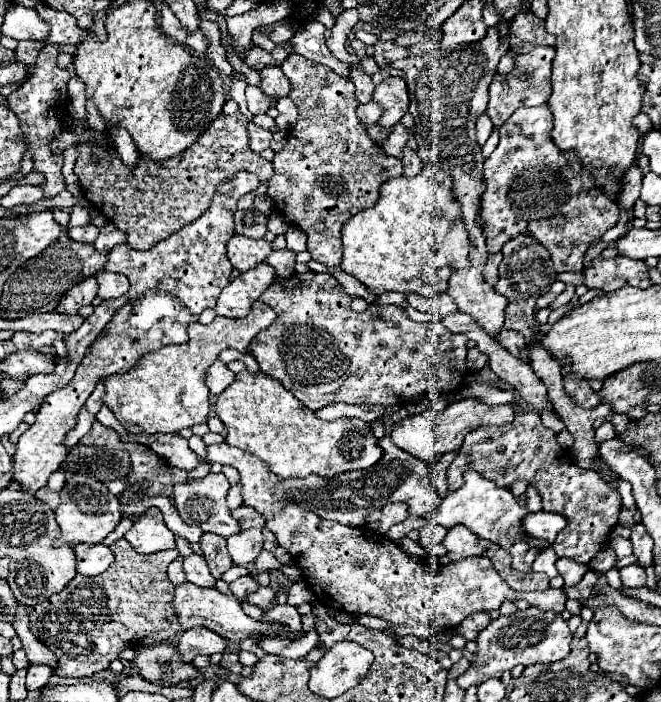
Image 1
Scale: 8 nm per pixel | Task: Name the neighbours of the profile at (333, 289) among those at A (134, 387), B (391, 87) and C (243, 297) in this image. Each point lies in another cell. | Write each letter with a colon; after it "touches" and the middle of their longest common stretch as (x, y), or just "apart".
A: touches (268, 327)
B: apart
C: touches (268, 287)

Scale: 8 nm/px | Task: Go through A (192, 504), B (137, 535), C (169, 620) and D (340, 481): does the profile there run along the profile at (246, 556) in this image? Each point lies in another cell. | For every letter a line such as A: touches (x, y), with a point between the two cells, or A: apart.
A: touches (234, 534)
B: apart
C: apart
D: apart

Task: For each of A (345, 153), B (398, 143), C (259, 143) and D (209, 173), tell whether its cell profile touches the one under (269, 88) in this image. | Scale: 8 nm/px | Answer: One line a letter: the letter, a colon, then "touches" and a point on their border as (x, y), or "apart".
A: touches (287, 79)
B: apart
C: apart
D: apart

